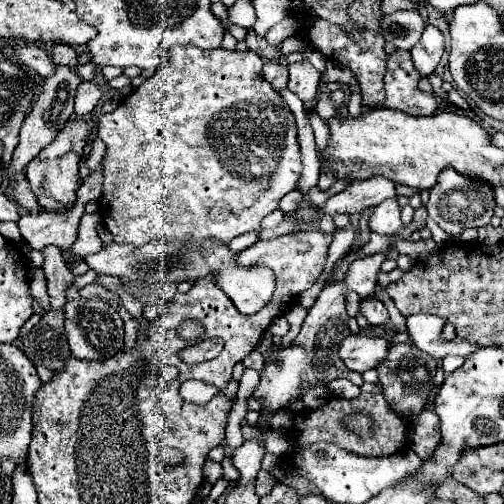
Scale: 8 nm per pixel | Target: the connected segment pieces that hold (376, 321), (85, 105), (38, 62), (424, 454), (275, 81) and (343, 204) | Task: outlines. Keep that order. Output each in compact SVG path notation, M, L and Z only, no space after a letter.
M376 297L362 299L360 301L360 311L372 325L384 325L384 321L388 321L388 311L382 305L382 301L376 299Z
M82 81L76 89L76 97L74 97L74 111L78 117L88 115L100 101L102 91L98 89L98 85L94 85L92 81Z
M28 43L16 45L16 55L18 55L20 65L26 65L28 69L36 71L42 77L50 77L54 73L54 69L56 69L56 63L46 53L46 49L42 49L42 47L34 45L34 43L32 45L28 45Z
M424 409L418 415L418 421L412 427L412 435L410 435L410 447L414 449L414 453L422 459L430 459L436 451L436 447L442 443L442 435L438 433L438 415L430 409Z
M276 61L264 63L264 79L274 87L274 89L286 89L288 87L288 67L280 65Z
M370 177L366 181L350 183L342 193L330 197L324 207L318 207L316 209L316 221L310 225L300 225L300 231L318 229L320 219L324 215L332 215L332 217L336 213L354 215L354 213L364 211L368 207L380 205L388 197L396 197L396 183L386 181L386 177Z

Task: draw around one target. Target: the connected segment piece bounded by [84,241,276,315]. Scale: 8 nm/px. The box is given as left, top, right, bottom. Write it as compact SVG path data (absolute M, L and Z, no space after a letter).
M150 241L142 247L132 245L118 245L110 243L100 253L86 255L84 261L100 275L112 275L118 279L130 279L130 281L146 281L146 283L180 283L180 281L198 281L206 275L214 275L216 285L232 299L236 309L244 315L258 313L272 297L276 277L266 267L242 267L236 263L236 255L232 253L228 243L218 245L216 241L188 241L182 245L182 241Z

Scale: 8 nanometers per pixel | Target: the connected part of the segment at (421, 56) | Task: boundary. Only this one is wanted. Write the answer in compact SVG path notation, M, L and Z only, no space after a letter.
M426 25L422 39L410 49L412 63L420 75L430 75L444 53L444 37L434 25Z

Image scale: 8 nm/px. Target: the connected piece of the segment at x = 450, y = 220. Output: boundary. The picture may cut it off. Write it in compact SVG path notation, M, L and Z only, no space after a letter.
M444 169L438 175L438 183L434 189L430 189L430 201L426 205L428 215L448 233L448 235L460 235L464 231L464 223L482 223L488 225L490 217L494 215L494 189L486 185L486 181L474 181L472 177L462 177L460 173L454 173L454 169Z

